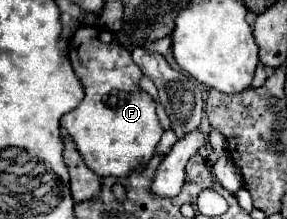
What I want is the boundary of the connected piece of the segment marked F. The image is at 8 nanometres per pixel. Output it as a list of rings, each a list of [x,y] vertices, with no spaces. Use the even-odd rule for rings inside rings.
[[[81,27],[69,43],[69,59],[85,97],[59,123],[73,137],[87,167],[99,177],[125,177],[135,169],[143,169],[153,157],[163,129],[155,99],[139,89],[143,73],[133,63],[131,51],[119,45],[113,33],[103,27]]]

